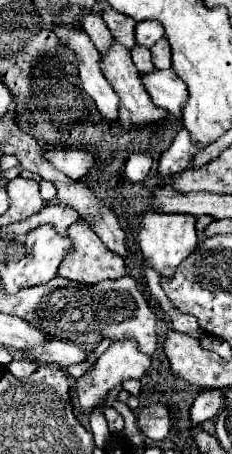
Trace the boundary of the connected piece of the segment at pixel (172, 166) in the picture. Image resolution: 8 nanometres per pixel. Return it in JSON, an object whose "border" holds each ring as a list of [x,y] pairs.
{"border":[[[181,128],[173,144],[163,152],[163,158],[159,160],[159,166],[157,166],[157,174],[165,178],[165,176],[175,176],[177,172],[183,172],[189,164],[189,158],[199,150],[201,148],[193,148],[193,140],[189,140],[189,132]]]}

